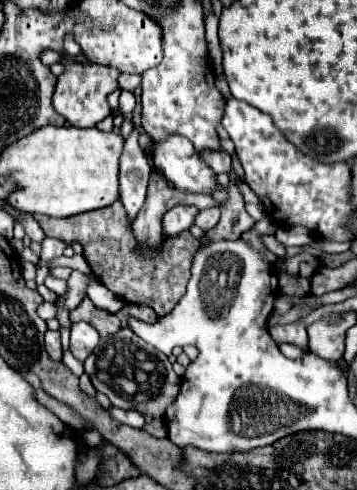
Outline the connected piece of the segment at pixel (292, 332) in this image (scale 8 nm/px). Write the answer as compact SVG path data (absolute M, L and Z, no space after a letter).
M297 319L297 321L291 323L291 325L273 327L273 329L269 329L269 333L271 333L271 337L273 337L277 343L295 343L295 345L307 347L307 329L305 329L303 319Z

